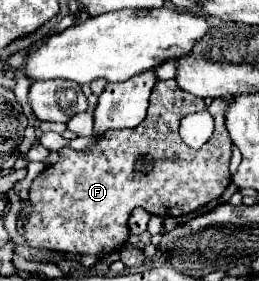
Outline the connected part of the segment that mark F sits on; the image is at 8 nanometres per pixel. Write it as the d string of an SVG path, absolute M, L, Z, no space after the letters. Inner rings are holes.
M160 80L150 96L150 106L144 122L130 130L108 130L98 136L98 140L86 150L60 148L58 162L44 168L30 186L30 200L24 202L20 216L28 216L26 220L26 240L32 248L48 248L60 254L78 254L78 256L98 256L106 258L116 252L126 238L130 236L128 218L134 208L150 208L146 212L162 212L162 216L182 216L192 214L196 208L208 204L222 196L226 186L230 184L228 164L232 158L232 140L226 130L226 110L230 100L216 98L210 104L210 114L216 122L216 130L212 138L200 148L192 150L186 146L178 134L180 120L192 112L200 112L204 108L204 100L182 90L176 80ZM138 158L144 158L146 164L136 168Z

